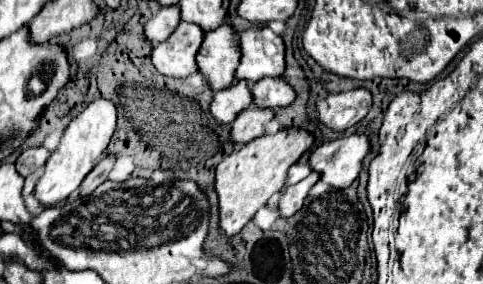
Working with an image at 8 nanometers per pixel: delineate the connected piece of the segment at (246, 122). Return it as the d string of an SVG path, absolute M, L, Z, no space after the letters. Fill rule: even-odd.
M246 108L238 114L238 118L232 122L232 136L238 144L246 144L258 136L264 134L264 126L274 118L272 108Z

